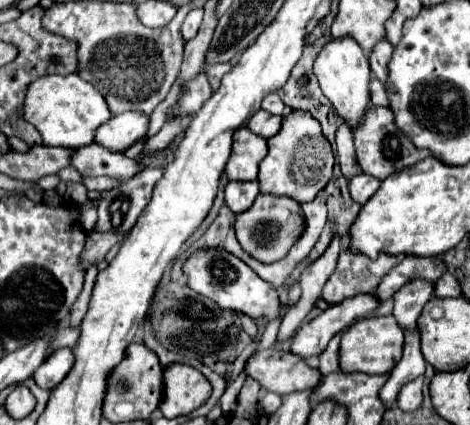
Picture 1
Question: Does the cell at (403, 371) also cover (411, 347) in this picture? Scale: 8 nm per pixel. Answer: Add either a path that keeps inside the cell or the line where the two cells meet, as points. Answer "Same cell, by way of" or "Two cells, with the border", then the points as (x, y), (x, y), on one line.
Same cell, by way of (413, 360)

